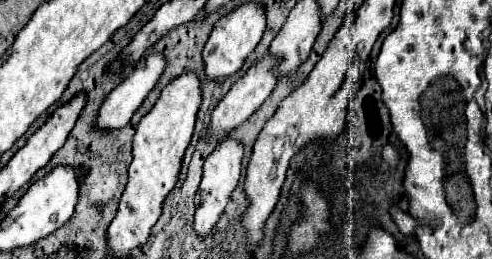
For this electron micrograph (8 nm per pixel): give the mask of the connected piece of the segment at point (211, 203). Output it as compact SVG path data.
M227 136L223 142L217 144L217 148L207 156L205 164L203 164L203 180L201 180L201 186L195 194L195 206L197 206L197 212L195 212L195 230L201 234L201 238L209 236L215 222L219 220L221 212L225 210L227 202L229 202L229 196L233 192L233 188L237 186L239 178L241 178L241 162L243 162L243 142Z

